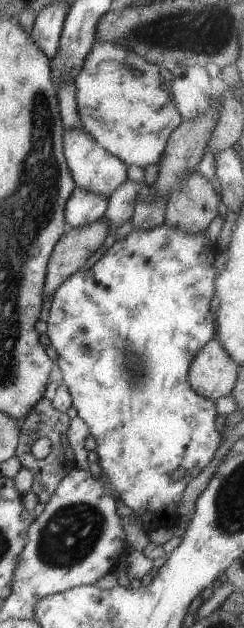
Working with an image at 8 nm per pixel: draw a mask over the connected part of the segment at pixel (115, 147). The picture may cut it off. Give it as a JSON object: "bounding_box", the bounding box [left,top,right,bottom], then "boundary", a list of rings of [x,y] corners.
{"bounding_box":[73,42,181,169],"boundary":[[[93,42],[73,80],[78,118],[84,132],[88,132],[106,152],[116,156],[126,166],[136,165],[144,169],[148,164],[158,164],[170,132],[181,121],[170,96],[172,79],[169,70],[147,62],[128,48],[112,42]]]}

